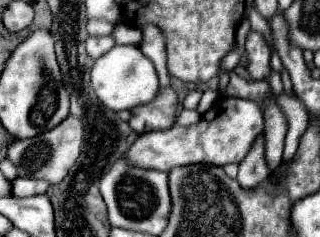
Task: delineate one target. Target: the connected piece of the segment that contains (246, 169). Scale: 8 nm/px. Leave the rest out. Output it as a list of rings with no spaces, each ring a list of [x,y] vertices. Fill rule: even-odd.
[[[259,138],[253,144],[247,158],[239,164],[237,182],[241,184],[241,188],[257,188],[257,184],[261,184],[261,180],[267,180],[269,174],[271,174],[271,170],[267,168],[267,162],[265,162],[263,138]]]

